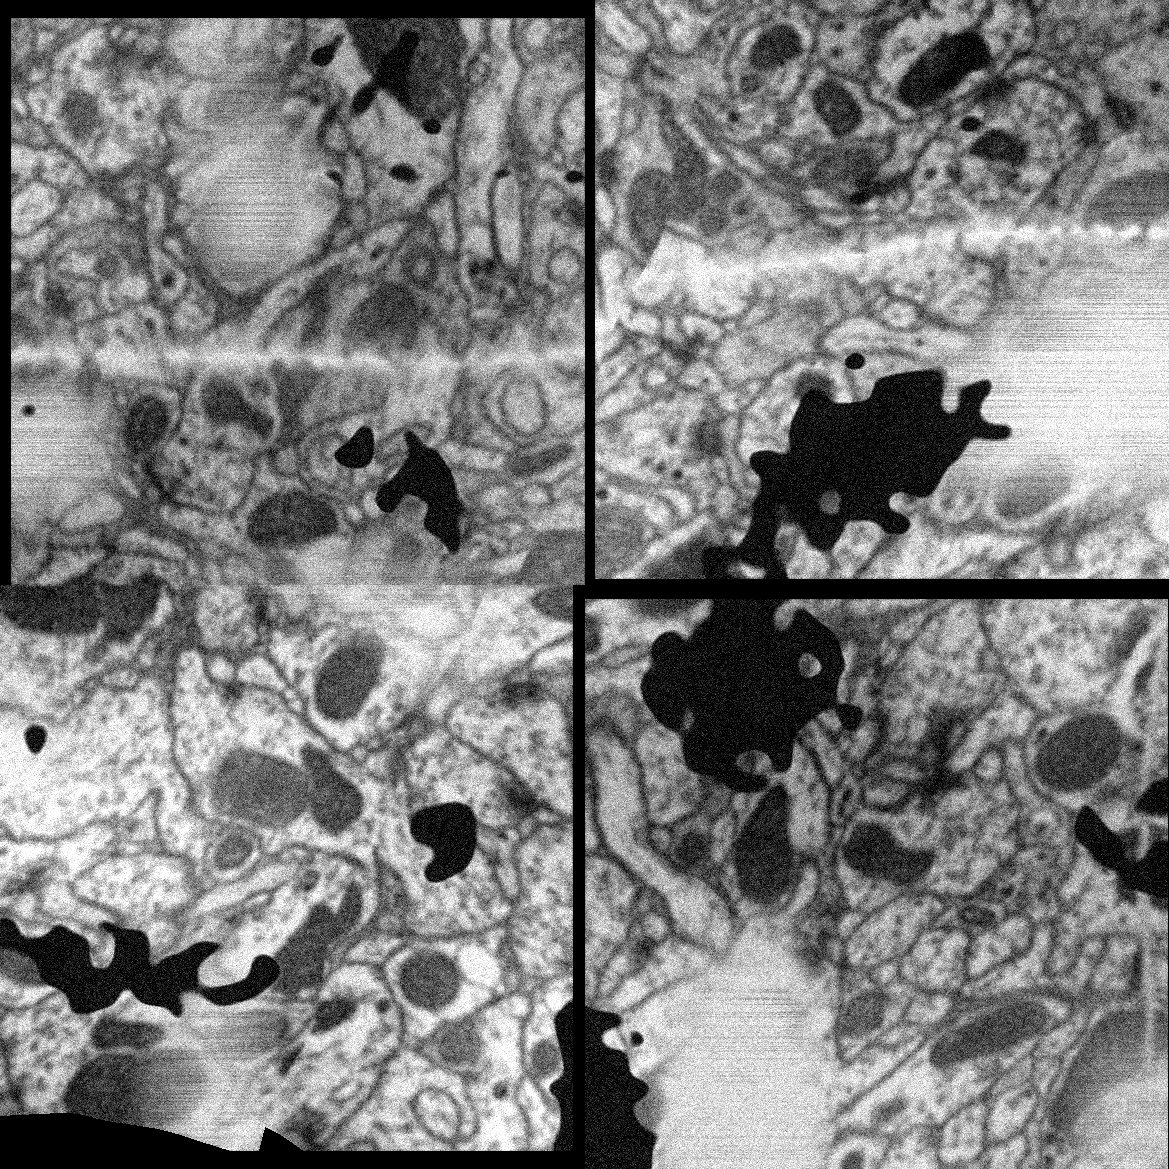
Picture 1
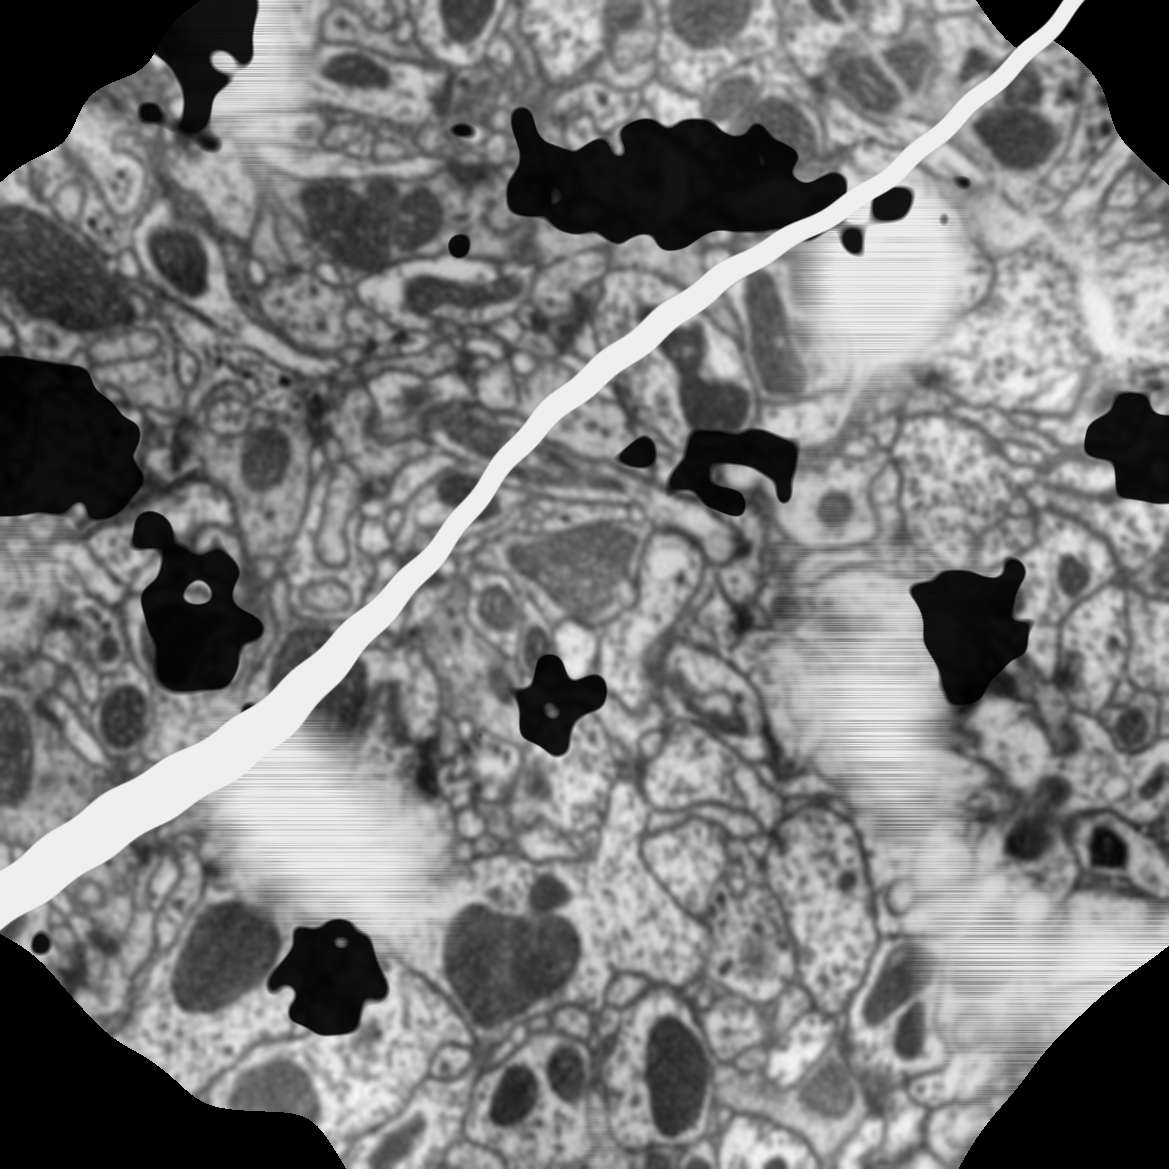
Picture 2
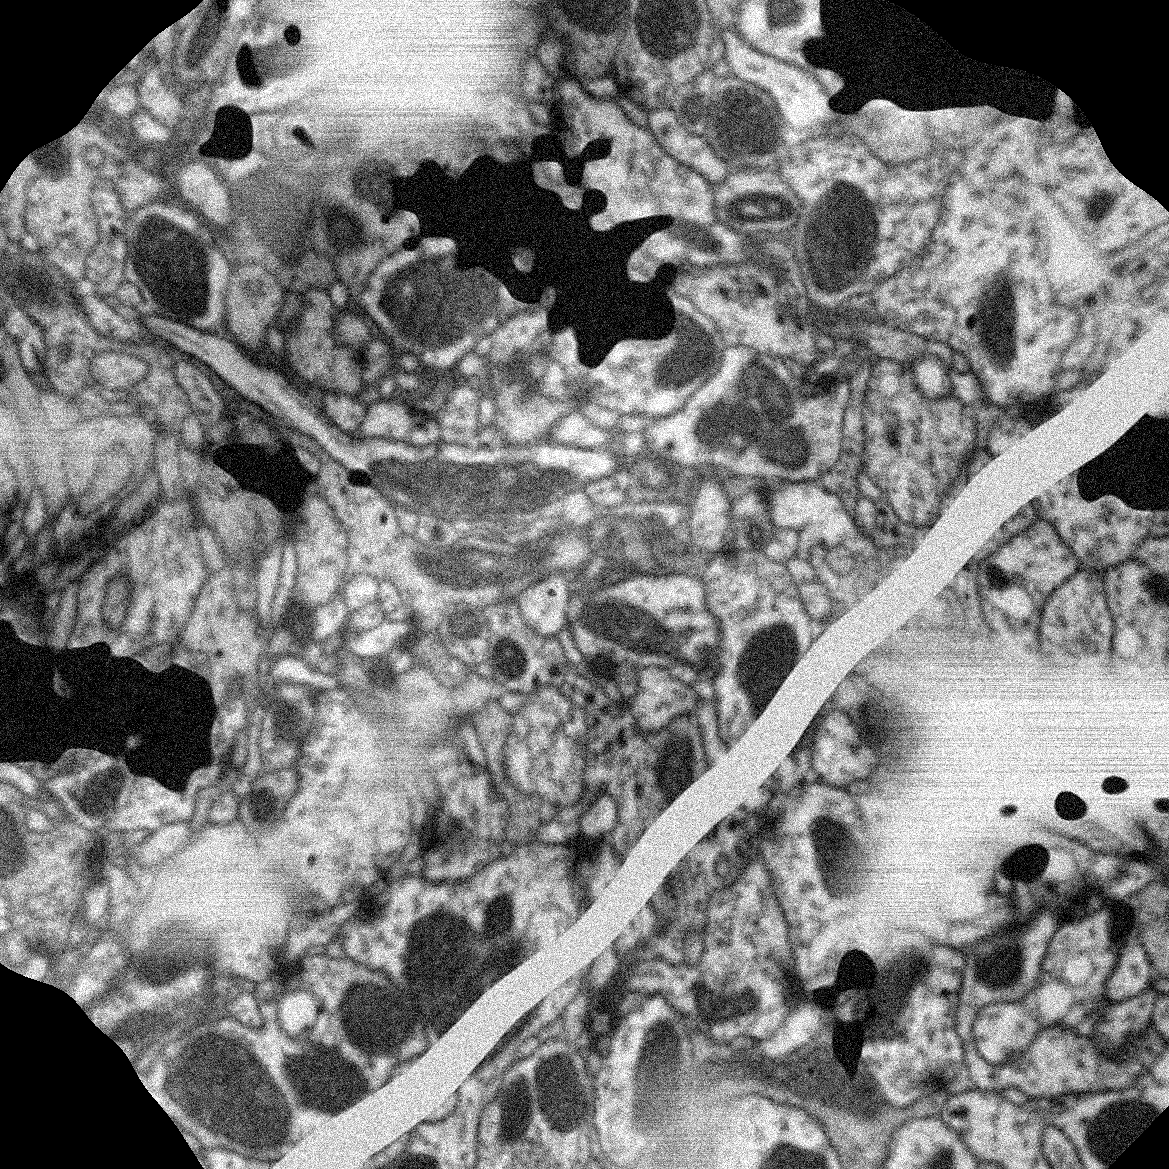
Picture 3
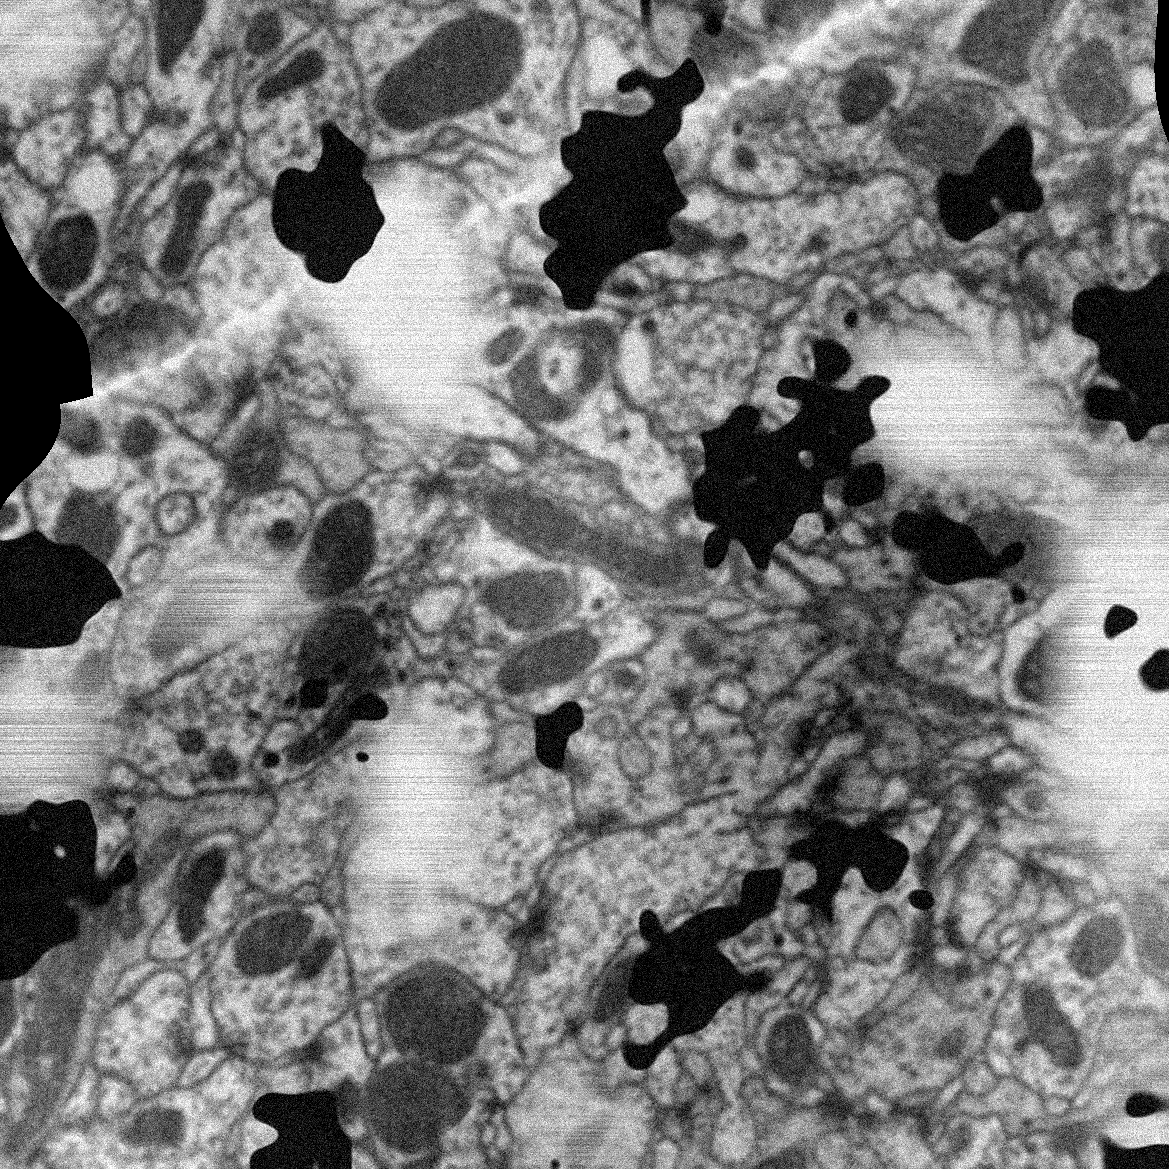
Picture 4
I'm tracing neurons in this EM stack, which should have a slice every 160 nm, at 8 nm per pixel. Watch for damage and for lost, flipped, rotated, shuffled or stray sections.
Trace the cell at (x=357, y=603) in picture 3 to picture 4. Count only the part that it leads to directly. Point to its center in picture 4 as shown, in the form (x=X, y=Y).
(x=732, y=696)

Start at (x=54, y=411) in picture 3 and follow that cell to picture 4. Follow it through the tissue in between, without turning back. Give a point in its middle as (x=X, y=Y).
(x=1058, y=904)

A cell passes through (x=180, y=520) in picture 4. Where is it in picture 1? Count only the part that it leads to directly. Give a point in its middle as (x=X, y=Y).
(x=649, y=1037)

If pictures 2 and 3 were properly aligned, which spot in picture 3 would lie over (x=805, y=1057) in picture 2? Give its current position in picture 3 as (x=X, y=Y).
(x=805, y=1036)

